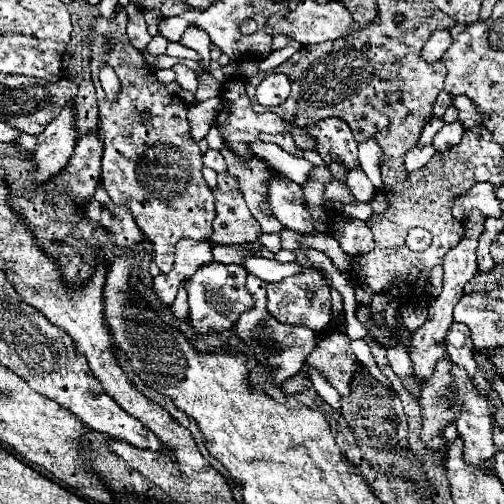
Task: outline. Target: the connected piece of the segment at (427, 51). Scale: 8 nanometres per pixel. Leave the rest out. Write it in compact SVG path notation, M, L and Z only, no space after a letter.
M438 29L430 35L430 39L426 41L424 49L422 49L422 57L430 63L438 61L442 57L442 53L446 51L446 47L452 43L452 35L448 29Z

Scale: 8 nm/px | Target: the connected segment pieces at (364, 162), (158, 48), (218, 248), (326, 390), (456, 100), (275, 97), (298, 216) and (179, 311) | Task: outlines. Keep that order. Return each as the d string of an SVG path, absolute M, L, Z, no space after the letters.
M366 141L360 145L360 165L364 169L364 173L368 175L368 179L372 181L372 185L376 189L382 189L382 177L380 177L380 169L378 169L378 145L374 145L374 141Z
M156 35L152 37L152 41L148 43L148 51L152 55L162 55L166 51L166 45L168 45L168 39L164 35Z
M254 241L254 243L240 243L240 245L212 245L212 255L214 255L214 261L218 263L244 265L244 259L254 255L254 245L260 245L260 243Z
M310 369L309 375L315 390L322 399L328 403L332 409L338 409L338 411L340 411L340 409L342 409L342 403L340 403L340 395L336 389L334 389L316 369Z
M456 95L456 97L452 97L450 105L458 109L458 121L464 125L464 129L472 129L472 127L480 125L482 117L478 117L478 111L474 109L474 105L470 103L468 97Z
M270 73L258 87L256 87L256 99L260 105L270 107L276 101L285 101L290 94L291 85L286 75L274 75Z
M276 175L270 181L268 203L274 217L288 229L298 233L316 233L310 221L310 213L302 201L302 187L290 179Z
M182 283L180 291L178 291L178 297L176 297L176 301L174 301L174 305L172 305L170 311L172 311L172 315L174 315L178 321L184 321L184 319L188 317L188 301L186 301L184 283Z

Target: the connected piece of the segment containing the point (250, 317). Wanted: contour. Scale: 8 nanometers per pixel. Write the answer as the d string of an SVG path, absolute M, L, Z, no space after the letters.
M248 275L246 277L246 289L254 297L254 309L242 313L242 317L234 325L234 335L240 337L246 345L252 345L252 353L254 353L256 361L262 367L268 367L274 375L274 385L280 385L284 379L296 375L302 369L306 355L318 343L318 335L312 329L306 329L302 325L284 325L284 323L276 321L266 309L266 283L262 279Z

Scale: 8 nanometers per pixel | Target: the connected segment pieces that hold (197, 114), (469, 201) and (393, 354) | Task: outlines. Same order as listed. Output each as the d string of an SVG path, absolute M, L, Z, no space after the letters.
M212 97L212 99L200 103L200 107L188 107L190 137L194 141L202 141L206 137L206 133L210 131L210 127L216 123L218 107L220 107L220 97Z
M478 183L468 193L460 195L452 205L452 213L456 219L466 217L466 213L470 213L472 209L480 209L486 217L500 217L502 215L500 201L494 197L494 185Z
M396 343L396 347L390 347L390 349L388 349L388 361L390 361L390 365L392 365L392 369L394 369L394 373L396 373L398 377L406 379L406 377L412 375L412 369L408 369L410 357L408 357L408 353L406 353L404 343Z

